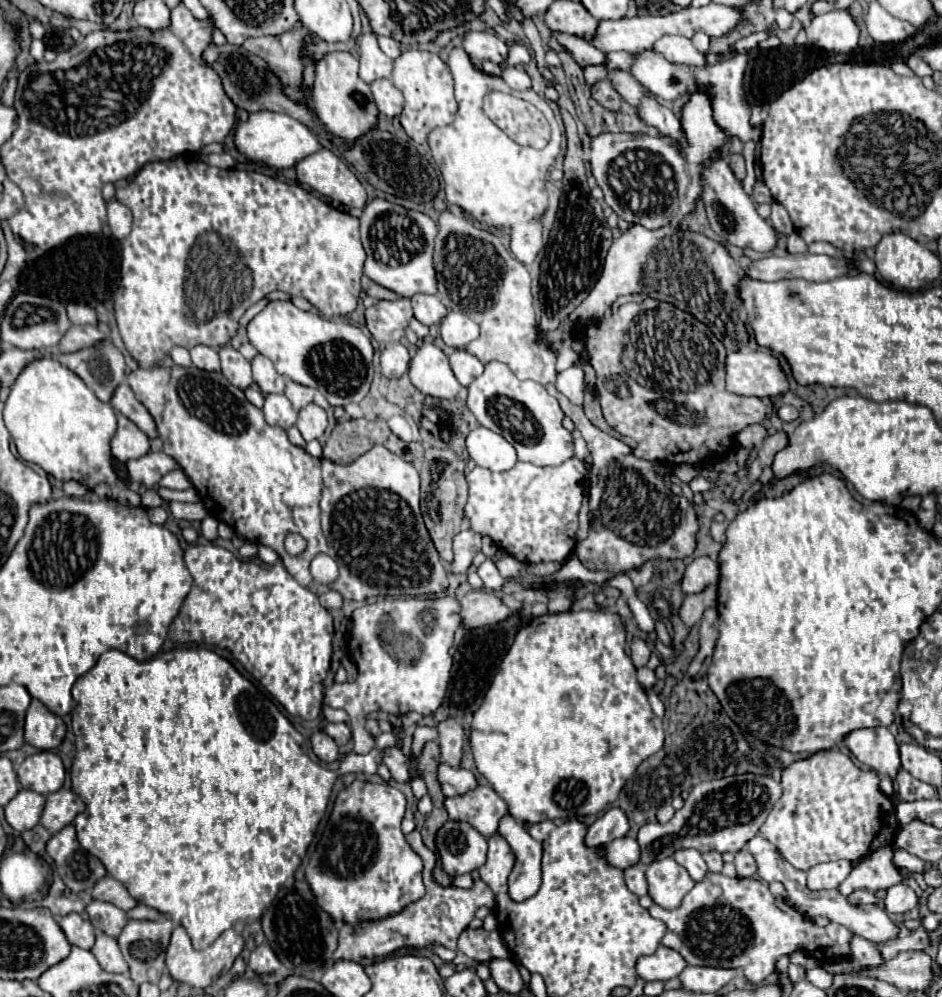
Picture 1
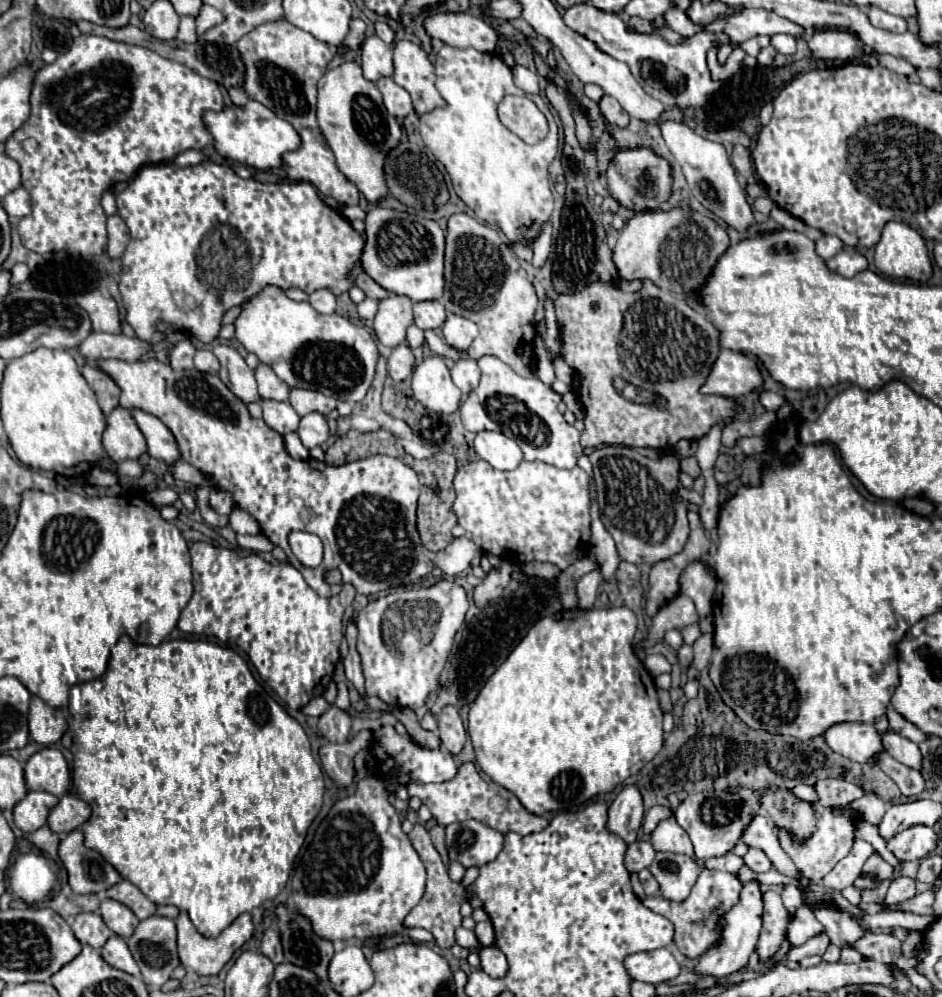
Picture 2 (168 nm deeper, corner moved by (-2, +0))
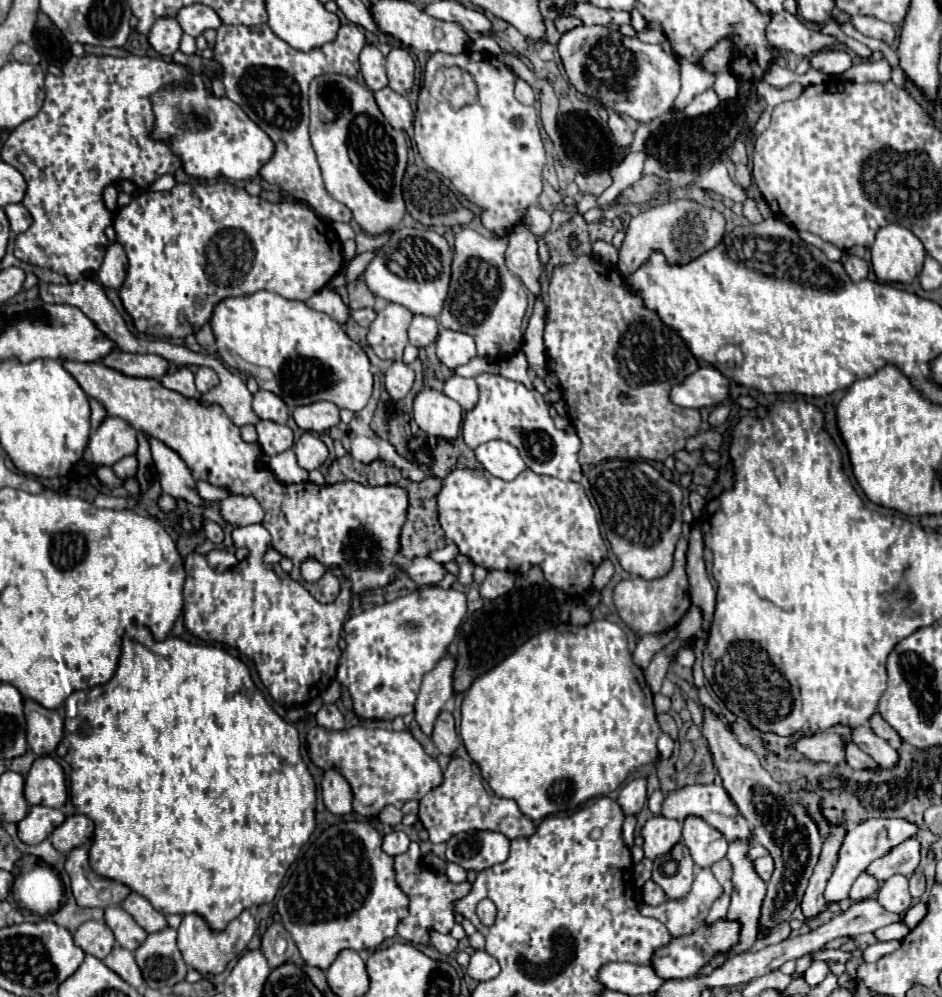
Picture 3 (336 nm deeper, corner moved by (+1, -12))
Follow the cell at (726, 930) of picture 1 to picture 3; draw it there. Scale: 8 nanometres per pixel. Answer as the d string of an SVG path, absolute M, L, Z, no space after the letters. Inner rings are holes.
M700 869L696 871L692 889L684 899L668 899L658 907L640 905L640 911L646 917L660 919L672 937L680 937L696 929L696 919L700 919L700 913L708 913L720 893L722 885L716 881L714 873L710 869Z

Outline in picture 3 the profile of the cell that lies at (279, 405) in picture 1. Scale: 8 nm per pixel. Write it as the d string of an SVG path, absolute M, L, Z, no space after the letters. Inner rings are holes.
M260 421L256 425L256 431L258 431L258 445L270 457L292 447L292 431L288 425L280 425L274 421Z

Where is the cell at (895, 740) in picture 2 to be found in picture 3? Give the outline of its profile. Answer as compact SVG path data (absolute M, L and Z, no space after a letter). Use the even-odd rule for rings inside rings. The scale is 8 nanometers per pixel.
M860 725L860 727L852 727L852 741L864 751L868 753L880 767L894 767L898 763L898 753L878 735L872 733L872 729L868 725Z

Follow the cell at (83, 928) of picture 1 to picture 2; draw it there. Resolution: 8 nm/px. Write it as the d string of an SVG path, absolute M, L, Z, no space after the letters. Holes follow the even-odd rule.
M79 913L71 929L81 945L91 945L93 949L101 949L111 935L99 913Z

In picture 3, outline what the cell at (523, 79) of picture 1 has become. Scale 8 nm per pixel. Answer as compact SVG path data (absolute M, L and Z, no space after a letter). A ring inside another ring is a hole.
M518 79L518 83L516 83L516 99L524 105L534 105L534 99L536 99L532 87L522 79Z

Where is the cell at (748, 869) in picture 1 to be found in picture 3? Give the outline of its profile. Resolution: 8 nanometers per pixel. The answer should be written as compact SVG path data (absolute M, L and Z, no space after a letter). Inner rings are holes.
M770 855L760 857L760 859L754 861L754 867L756 867L756 873L758 873L764 881L768 881L770 875L772 875L772 871L774 871L774 859L772 859Z

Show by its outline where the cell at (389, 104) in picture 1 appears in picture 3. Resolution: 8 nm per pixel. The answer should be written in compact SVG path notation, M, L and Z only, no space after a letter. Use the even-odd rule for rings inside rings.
M384 87L384 89L376 91L374 97L376 97L376 103L378 103L382 115L386 117L386 121L394 129L406 131L408 127L412 127L414 111L410 109L410 103L408 103L408 99L404 95L392 91L390 87Z

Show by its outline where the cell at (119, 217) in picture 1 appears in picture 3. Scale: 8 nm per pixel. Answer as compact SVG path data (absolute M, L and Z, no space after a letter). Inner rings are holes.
M112 243L106 251L104 263L98 271L98 279L104 287L108 289L120 289L124 279L126 279L126 267L128 267L128 259L126 253L122 249L120 243Z

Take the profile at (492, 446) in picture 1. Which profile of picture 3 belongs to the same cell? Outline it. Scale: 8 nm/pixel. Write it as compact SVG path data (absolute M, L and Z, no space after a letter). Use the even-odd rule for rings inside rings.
M488 441L476 447L476 459L482 463L482 467L492 473L494 477L500 477L504 481L516 479L524 469L524 461L516 447L512 447L506 441Z

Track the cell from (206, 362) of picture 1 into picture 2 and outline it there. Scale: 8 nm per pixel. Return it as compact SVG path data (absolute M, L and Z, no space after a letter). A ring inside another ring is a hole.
M197 349L195 353L195 369L203 373L217 373L219 371L219 361L209 349Z

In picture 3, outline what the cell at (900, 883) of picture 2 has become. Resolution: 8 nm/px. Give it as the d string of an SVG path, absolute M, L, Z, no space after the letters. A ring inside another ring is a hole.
M892 875L888 881L882 883L878 889L878 903L890 913L906 913L910 907L910 893L908 893L908 879L904 875Z

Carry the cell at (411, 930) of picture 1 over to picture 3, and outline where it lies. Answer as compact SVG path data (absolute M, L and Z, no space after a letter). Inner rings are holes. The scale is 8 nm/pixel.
M414 841L410 843L408 851L402 855L394 857L394 871L396 871L396 883L408 895L408 915L402 919L402 939L418 945L418 943L428 943L428 933L430 929L438 933L450 933L454 927L454 903L468 895L472 889L470 881L464 883L452 883L446 875L438 875L434 871L428 871L422 863L422 851L420 845Z

